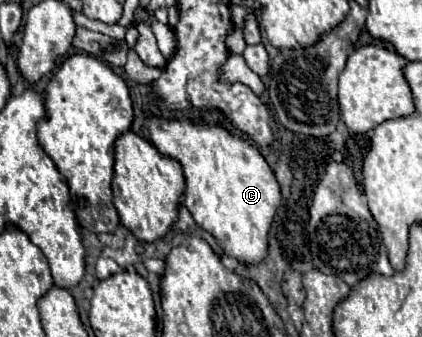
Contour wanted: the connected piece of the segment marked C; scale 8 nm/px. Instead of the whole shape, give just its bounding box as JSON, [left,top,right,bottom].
[146,115,280,265]

